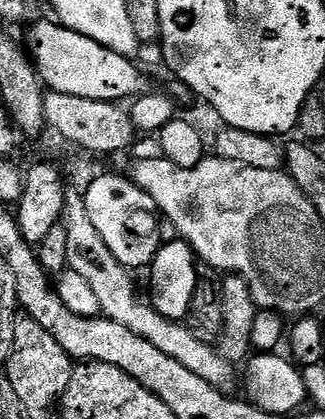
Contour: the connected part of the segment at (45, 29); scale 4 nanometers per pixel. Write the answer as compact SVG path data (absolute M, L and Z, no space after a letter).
M54 19L37 21L25 44L36 72L52 92L73 94L77 98L127 102L148 91L147 80L139 73L132 57L117 54L101 46L101 42L85 38L85 34L77 34L77 30L69 30Z

